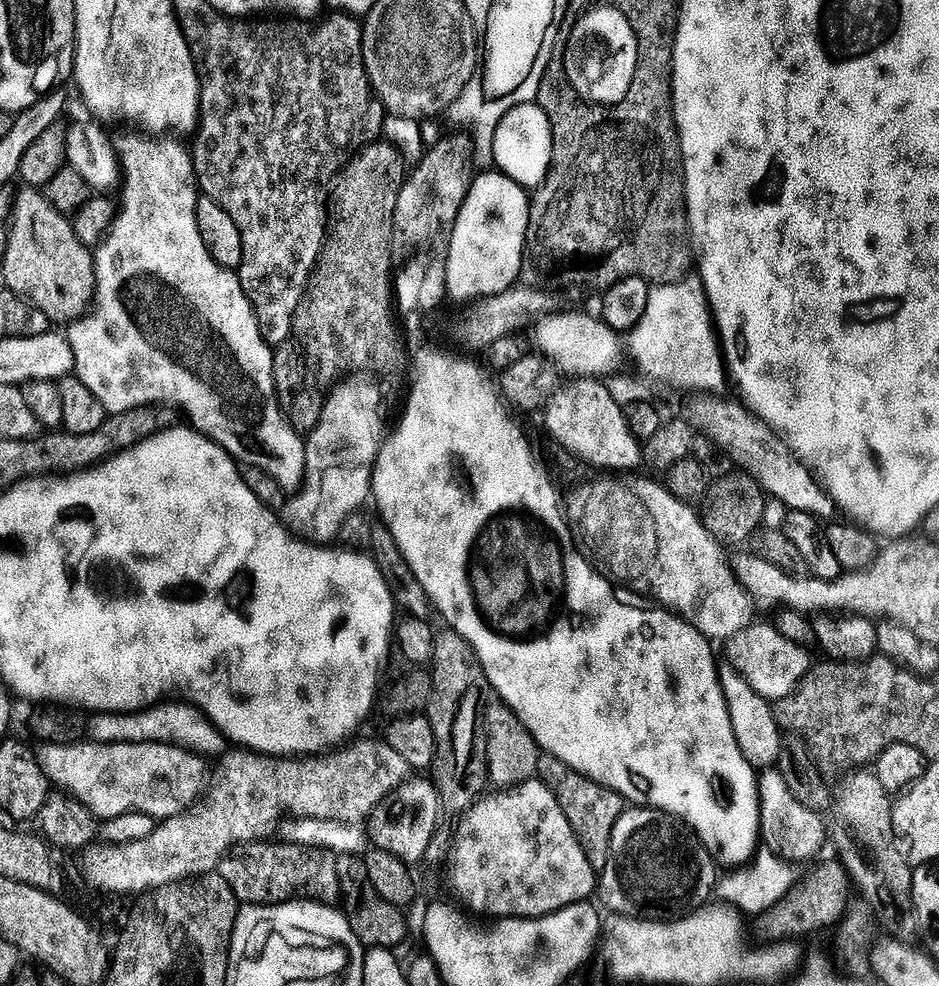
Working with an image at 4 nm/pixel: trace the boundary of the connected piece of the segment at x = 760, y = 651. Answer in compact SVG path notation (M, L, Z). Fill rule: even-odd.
M753 622L738 634L734 634L726 641L728 647L727 663L752 687L760 697L769 702L785 700L795 692L796 687L808 675L814 660L803 647L790 642L771 623L759 624Z

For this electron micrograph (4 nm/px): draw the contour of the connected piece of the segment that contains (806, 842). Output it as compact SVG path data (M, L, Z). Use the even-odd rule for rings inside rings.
M766 770L759 777L761 808L761 835L769 847L777 848L779 855L788 862L798 864L816 857L826 842L825 820L819 813L802 806L792 792L791 783L777 770Z

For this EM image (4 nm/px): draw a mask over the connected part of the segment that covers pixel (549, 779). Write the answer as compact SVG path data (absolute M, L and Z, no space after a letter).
M541 755L538 776L558 798L578 842L584 847L584 853L590 866L597 870L603 870L607 864L609 867L612 831L618 818L626 810L624 797L593 780L584 782L583 774L570 766L566 766L566 762L562 762L556 756Z

